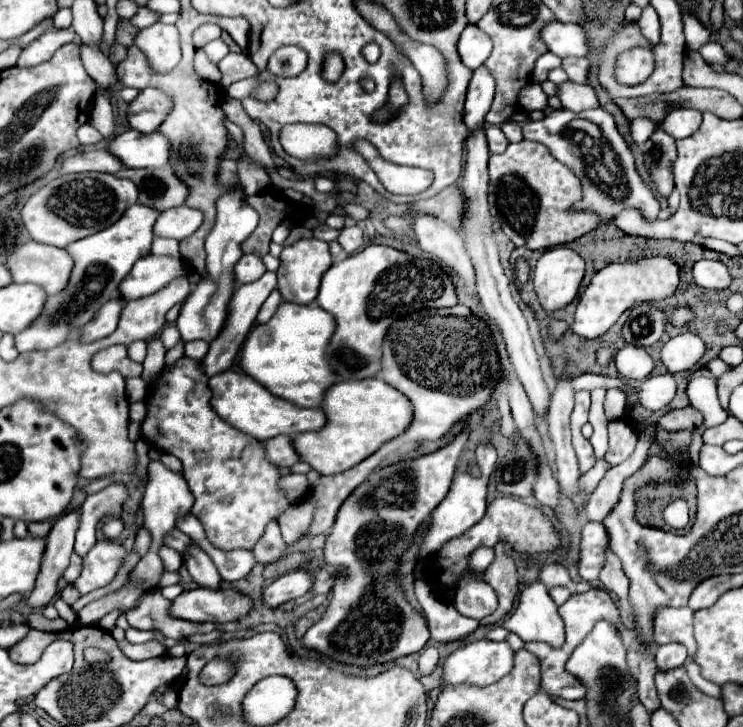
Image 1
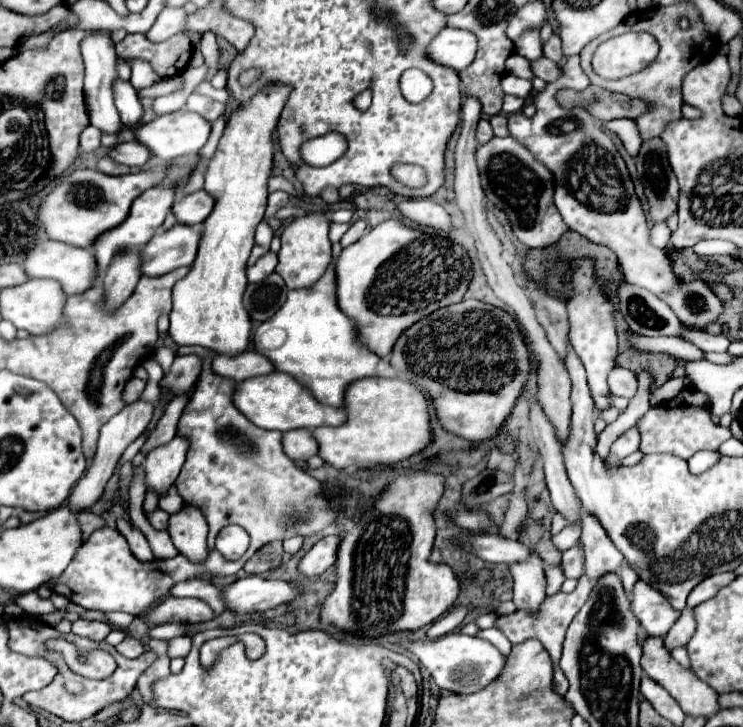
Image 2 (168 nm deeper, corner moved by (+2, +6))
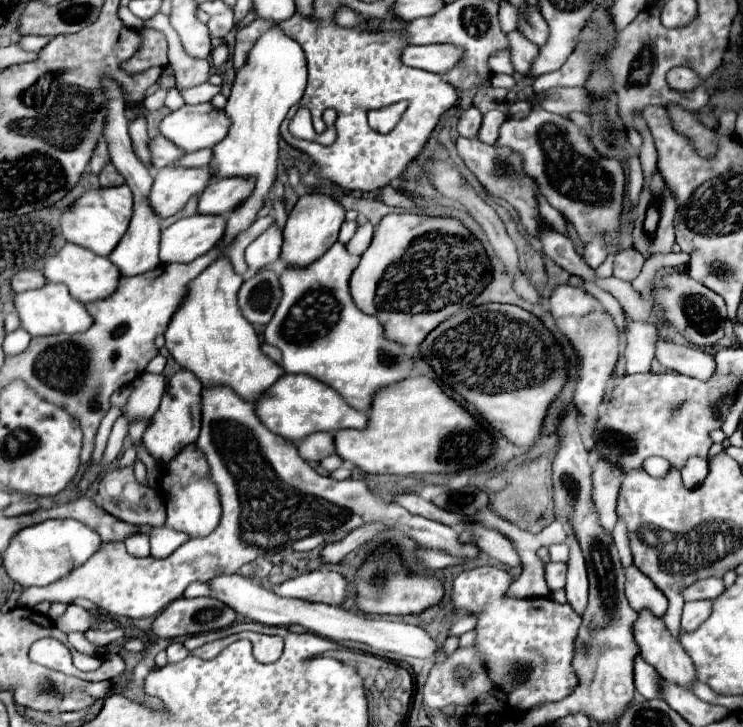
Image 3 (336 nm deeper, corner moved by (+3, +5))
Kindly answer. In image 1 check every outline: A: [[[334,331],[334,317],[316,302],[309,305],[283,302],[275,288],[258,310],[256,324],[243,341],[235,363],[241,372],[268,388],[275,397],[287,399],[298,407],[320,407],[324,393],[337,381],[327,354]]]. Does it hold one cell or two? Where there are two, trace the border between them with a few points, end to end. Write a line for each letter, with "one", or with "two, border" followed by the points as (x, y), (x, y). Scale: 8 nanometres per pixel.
A: two, border (282, 301), (268, 320), (256, 323)

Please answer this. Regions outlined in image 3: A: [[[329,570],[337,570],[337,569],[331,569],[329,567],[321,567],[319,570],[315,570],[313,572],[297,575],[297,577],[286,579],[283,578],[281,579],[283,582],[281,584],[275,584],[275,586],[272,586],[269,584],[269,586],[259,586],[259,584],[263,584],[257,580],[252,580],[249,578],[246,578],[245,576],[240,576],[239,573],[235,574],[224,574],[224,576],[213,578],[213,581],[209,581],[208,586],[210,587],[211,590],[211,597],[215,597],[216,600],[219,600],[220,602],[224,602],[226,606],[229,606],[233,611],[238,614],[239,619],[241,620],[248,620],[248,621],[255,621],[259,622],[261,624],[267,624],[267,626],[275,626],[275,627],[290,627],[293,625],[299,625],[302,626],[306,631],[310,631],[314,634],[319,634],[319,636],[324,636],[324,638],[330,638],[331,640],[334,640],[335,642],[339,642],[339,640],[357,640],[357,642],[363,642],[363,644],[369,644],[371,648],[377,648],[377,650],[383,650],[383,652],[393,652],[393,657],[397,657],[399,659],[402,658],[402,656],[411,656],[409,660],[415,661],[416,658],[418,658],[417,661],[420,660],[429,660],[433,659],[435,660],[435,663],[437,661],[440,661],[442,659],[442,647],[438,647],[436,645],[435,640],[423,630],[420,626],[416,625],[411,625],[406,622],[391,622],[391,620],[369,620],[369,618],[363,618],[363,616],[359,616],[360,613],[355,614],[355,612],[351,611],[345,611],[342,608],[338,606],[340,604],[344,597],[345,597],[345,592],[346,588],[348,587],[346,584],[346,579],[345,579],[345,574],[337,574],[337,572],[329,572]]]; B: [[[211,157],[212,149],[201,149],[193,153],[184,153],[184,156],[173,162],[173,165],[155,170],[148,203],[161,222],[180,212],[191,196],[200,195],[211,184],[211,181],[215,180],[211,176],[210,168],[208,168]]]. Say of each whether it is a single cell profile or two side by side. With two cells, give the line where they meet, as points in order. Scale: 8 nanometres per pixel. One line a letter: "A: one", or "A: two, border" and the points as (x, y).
A: two, border (269, 586), (268, 588), (278, 595), (337, 604)
B: two, border (171, 165), (189, 167), (207, 167)

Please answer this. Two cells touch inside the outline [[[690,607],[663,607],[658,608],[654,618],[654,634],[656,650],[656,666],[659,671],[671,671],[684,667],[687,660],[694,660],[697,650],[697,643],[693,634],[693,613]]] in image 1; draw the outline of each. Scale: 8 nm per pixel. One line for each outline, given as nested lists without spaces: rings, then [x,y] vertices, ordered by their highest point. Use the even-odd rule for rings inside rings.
[[[688,606],[658,608],[653,621],[657,646],[680,643],[687,650],[688,659],[694,660],[697,650],[693,634],[694,612]]]
[[[680,643],[657,646],[655,653],[655,662],[659,671],[671,671],[684,667],[688,660],[687,650]]]

